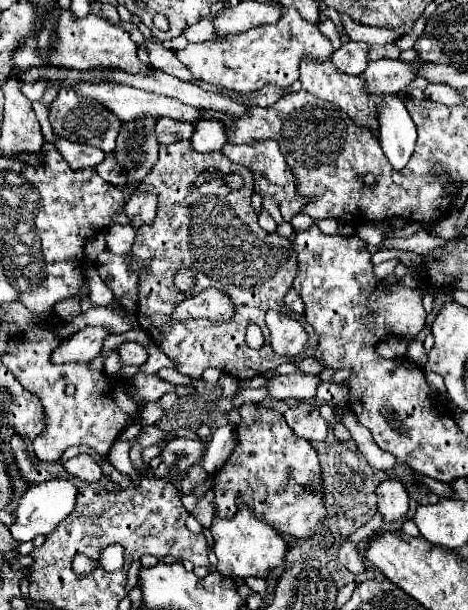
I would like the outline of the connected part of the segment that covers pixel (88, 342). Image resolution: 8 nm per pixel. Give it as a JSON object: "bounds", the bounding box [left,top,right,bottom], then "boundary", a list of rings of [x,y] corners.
{"bounds":[52,327,110,363],"boundary":[[[84,327],[52,353],[52,363],[92,361],[102,351],[104,339],[108,335],[110,331],[106,327]]]}

